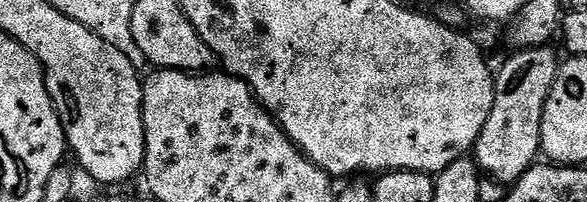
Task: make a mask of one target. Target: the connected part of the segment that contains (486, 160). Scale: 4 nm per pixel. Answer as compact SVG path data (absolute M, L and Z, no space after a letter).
M545 46L513 51L500 72L498 68L495 73L494 110L476 140L474 159L485 177L500 184L510 186L521 180L541 155L542 114L556 81L558 67L558 59L552 50Z

